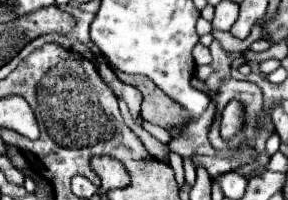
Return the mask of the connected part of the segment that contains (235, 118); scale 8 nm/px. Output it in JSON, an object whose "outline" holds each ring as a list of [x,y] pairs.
{"outline":[[[229,102],[223,110],[223,118],[221,118],[221,136],[225,140],[229,140],[237,130],[241,130],[243,126],[243,114],[241,114],[241,106],[237,106],[237,102]]]}

